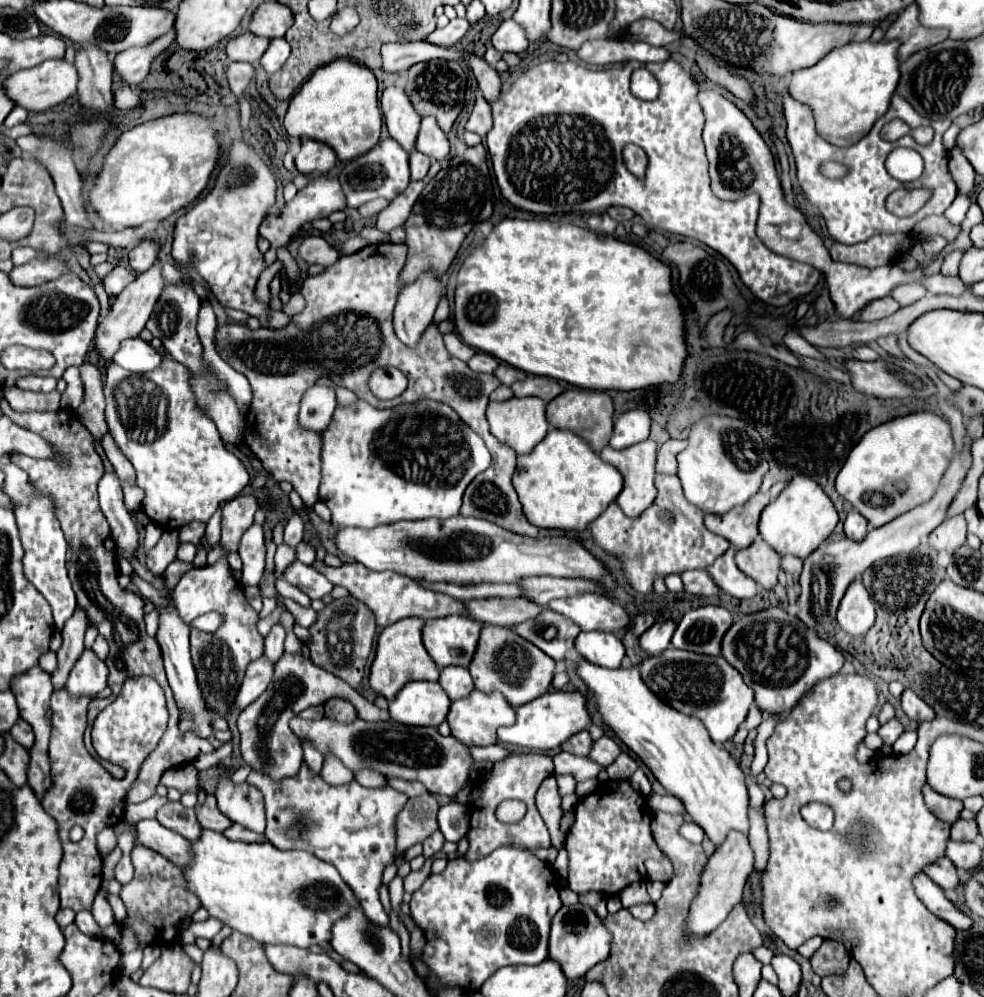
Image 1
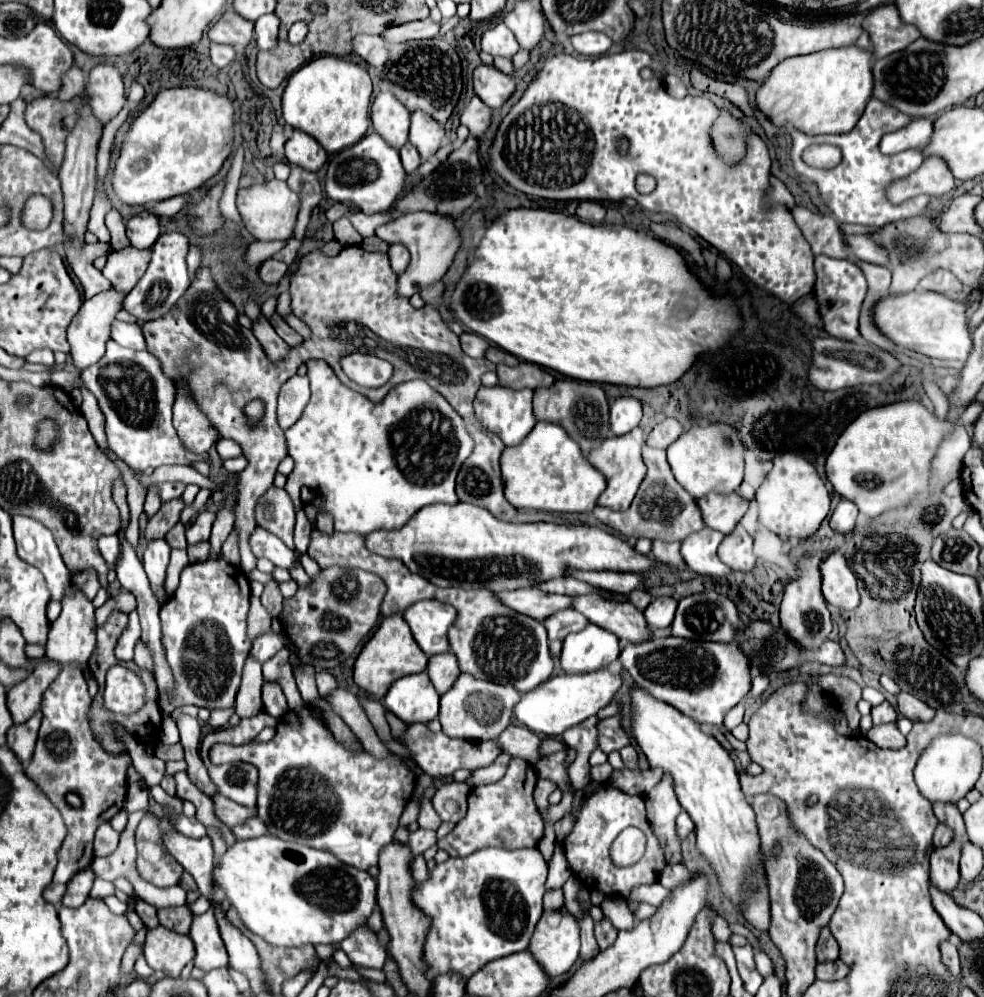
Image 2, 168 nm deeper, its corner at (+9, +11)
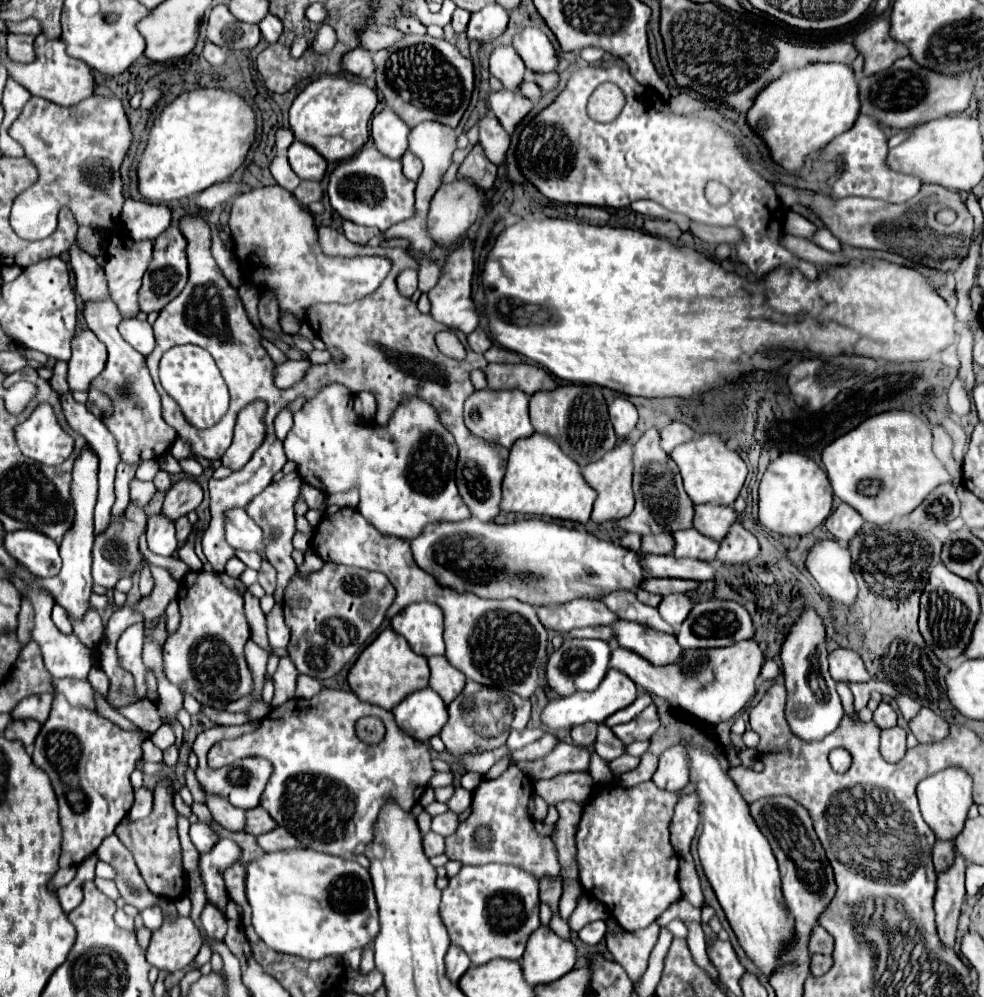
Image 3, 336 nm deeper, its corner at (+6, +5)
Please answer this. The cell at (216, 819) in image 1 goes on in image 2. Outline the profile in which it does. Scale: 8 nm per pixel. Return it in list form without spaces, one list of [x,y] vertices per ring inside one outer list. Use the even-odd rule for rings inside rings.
[[[215,794],[213,798],[213,804],[215,804],[215,816],[225,824],[225,826],[235,826],[235,824],[241,824],[245,822],[253,810],[251,808],[245,808],[245,806],[239,806],[235,804],[233,800],[221,796],[221,794]]]

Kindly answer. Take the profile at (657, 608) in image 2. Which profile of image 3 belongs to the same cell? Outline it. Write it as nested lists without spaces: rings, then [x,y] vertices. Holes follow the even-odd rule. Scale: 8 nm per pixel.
[[[670,594],[670,596],[664,596],[658,610],[660,610],[660,616],[672,624],[676,630],[680,628],[680,624],[686,620],[688,612],[692,610],[692,600],[688,594]]]

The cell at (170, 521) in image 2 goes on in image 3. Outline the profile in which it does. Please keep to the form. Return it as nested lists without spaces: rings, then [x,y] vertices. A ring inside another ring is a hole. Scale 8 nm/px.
[[[192,478],[180,480],[180,482],[174,482],[172,488],[168,490],[162,512],[172,520],[176,520],[182,514],[196,510],[200,502],[202,502],[202,486]]]

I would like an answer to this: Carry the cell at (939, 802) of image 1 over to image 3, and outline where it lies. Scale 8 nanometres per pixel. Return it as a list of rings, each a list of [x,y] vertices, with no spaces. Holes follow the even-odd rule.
[[[956,852],[954,866],[948,868],[946,872],[938,874],[938,890],[934,896],[934,910],[936,910],[936,926],[938,926],[938,936],[942,944],[954,946],[956,940],[956,928],[958,928],[958,916],[960,908],[964,902],[964,870],[966,862],[964,858]]]

